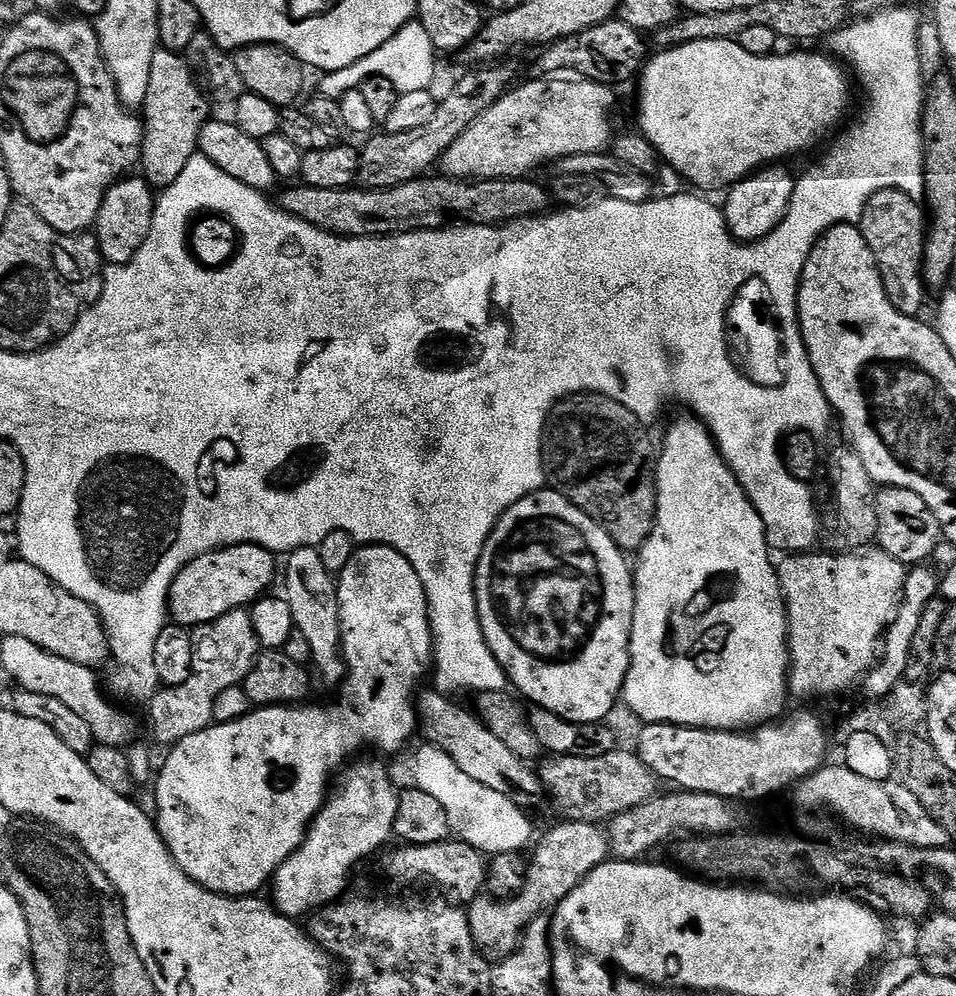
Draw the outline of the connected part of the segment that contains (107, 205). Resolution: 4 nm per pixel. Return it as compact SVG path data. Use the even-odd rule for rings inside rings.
M143 178L128 179L117 180L104 196L94 225L94 235L100 247L100 257L108 266L128 264L134 258L134 254L138 254L142 242L146 242L150 234L150 226L154 222L157 197L154 195L152 185Z

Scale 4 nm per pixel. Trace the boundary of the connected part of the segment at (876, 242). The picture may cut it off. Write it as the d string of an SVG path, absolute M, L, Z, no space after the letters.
M878 190L866 202L858 227L862 238L866 238L866 246L870 246L870 254L874 254L890 302L904 316L919 317L926 293L923 273L926 212L921 201L910 198L902 190Z

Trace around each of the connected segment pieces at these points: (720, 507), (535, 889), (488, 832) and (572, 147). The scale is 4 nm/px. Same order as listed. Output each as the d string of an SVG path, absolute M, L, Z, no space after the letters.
M688 414L685 420L676 420L672 424L672 429L668 432L668 437L664 440L664 448L659 449L656 461L656 524L652 527L652 533L643 548L638 553L638 559L634 564L634 583L636 585L636 601L634 602L634 618L632 619L632 637L630 638L630 666L624 679L624 691L622 693L623 703L628 703L628 708L644 724L681 724L687 728L713 728L719 732L738 732L741 730L755 730L763 725L779 721L785 715L784 707L788 704L790 697L790 657L788 655L788 610L784 606L784 592L780 588L780 574L777 565L772 564L770 557L768 539L762 518L758 510L750 502L746 490L738 482L738 478L732 473L731 466L724 461L720 455L720 447L713 440L711 432L697 419L695 415Z
M573 820L556 822L541 838L536 853L531 853L528 877L517 896L498 900L481 894L467 905L468 921L476 947L490 962L505 960L520 945L530 921L541 919L549 910L555 909L562 898L574 890L574 886L578 886L580 881L609 859L608 833L601 825Z
M429 747L428 752L416 756L415 787L426 790L437 802L442 802L446 814L452 819L452 831L465 844L474 846L479 852L495 854L498 852L519 852L527 849L528 839L532 836L532 824L527 820L525 809L519 808L510 798L495 790L486 790L482 782L462 774L454 766L454 758L441 748Z
M536 78L529 84L517 83L505 92L503 98L494 102L490 110L486 110L446 150L440 159L439 171L454 180L518 180L533 175L535 168L543 164L555 165L561 160L578 154L594 154L604 152L614 139L612 132L612 107L616 104L616 96L606 84L595 84L593 80L583 78Z

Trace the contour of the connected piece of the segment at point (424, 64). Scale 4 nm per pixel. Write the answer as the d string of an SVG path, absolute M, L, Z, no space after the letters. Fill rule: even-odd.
M413 22L402 30L398 30L398 34L394 34L394 38L390 38L390 42L378 46L378 50L374 50L374 54L366 54L366 58L354 62L354 66L346 66L346 70L327 73L326 92L333 98L339 98L347 92L357 91L361 82L372 76L381 76L394 82L394 86L400 93L414 90L427 92L433 87L431 84L436 80L436 59L438 59L438 53L430 42L430 37L426 35L426 30L422 30L419 22Z

